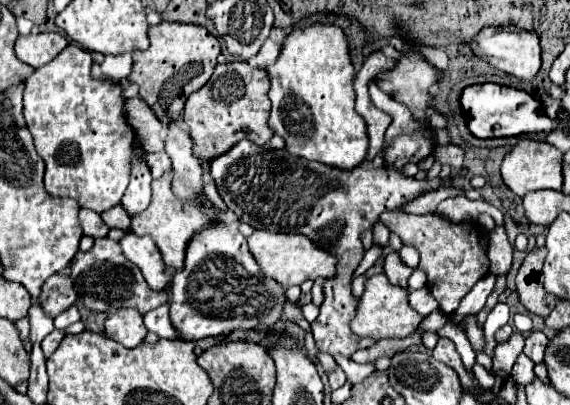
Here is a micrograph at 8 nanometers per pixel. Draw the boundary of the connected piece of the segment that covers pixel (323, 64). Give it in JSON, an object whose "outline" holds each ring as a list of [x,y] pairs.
{"outline":[[[313,22],[295,28],[283,40],[275,64],[265,66],[265,72],[271,82],[269,128],[285,140],[289,154],[345,170],[363,162],[369,146],[367,128],[365,120],[355,112],[355,68],[351,64],[347,36],[339,26]]]}

